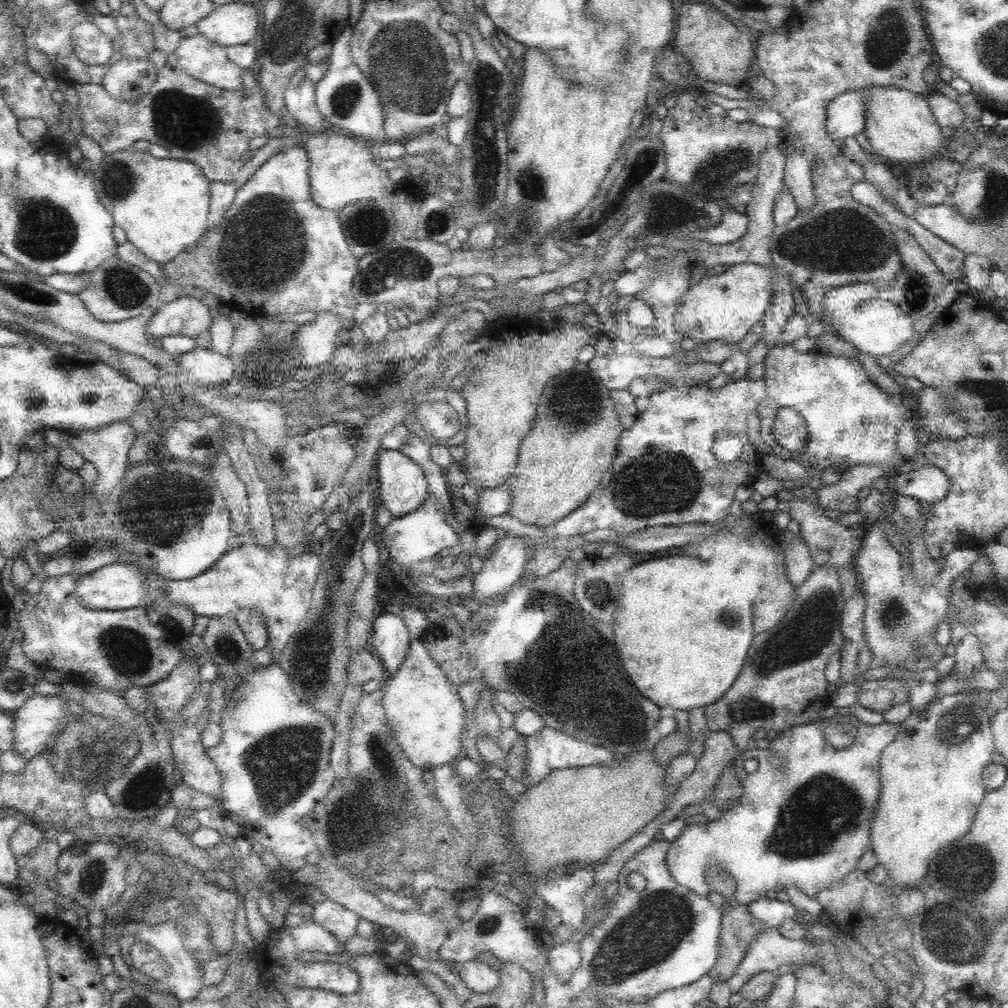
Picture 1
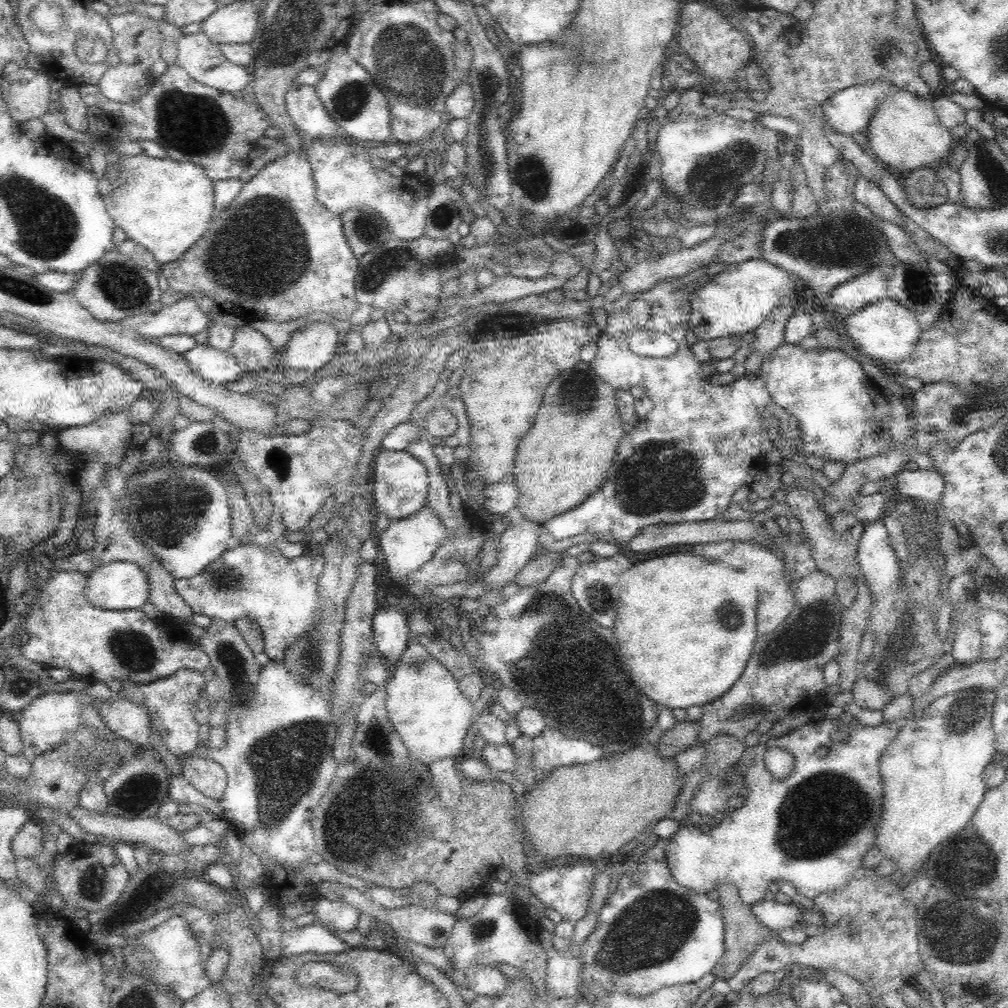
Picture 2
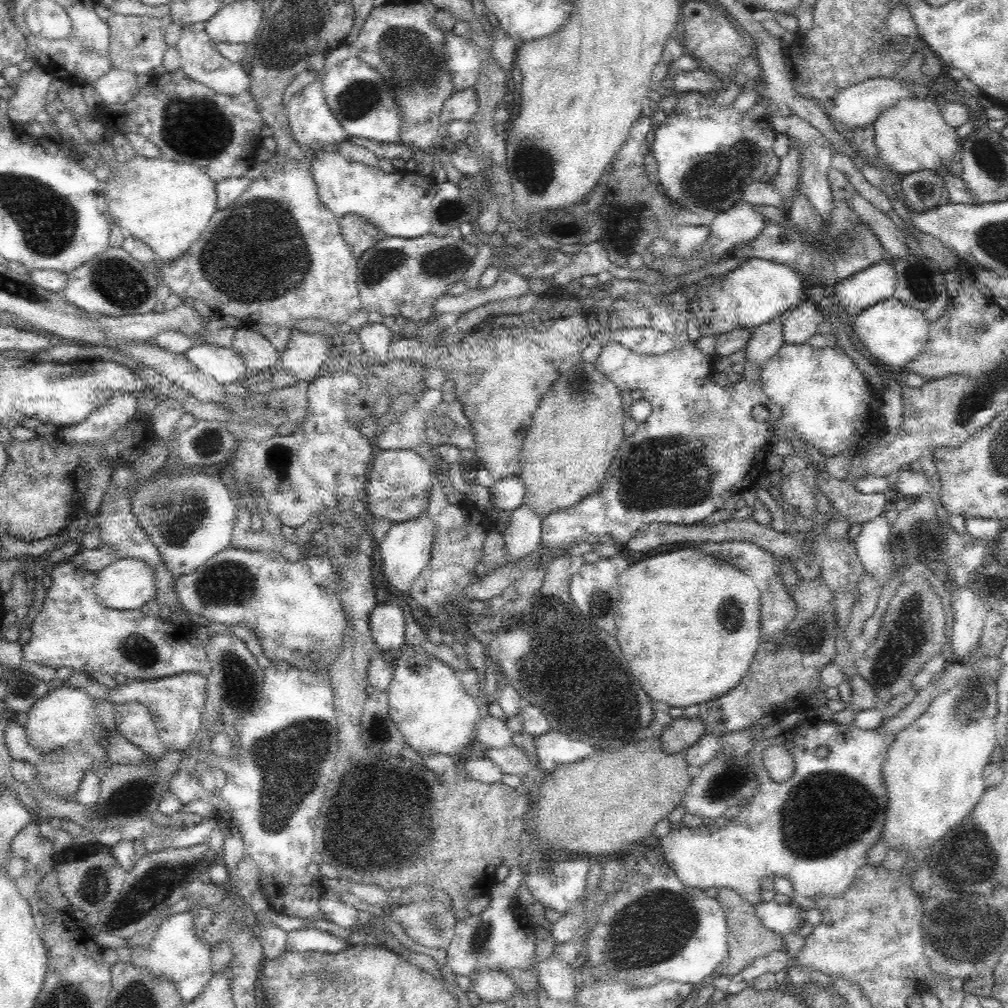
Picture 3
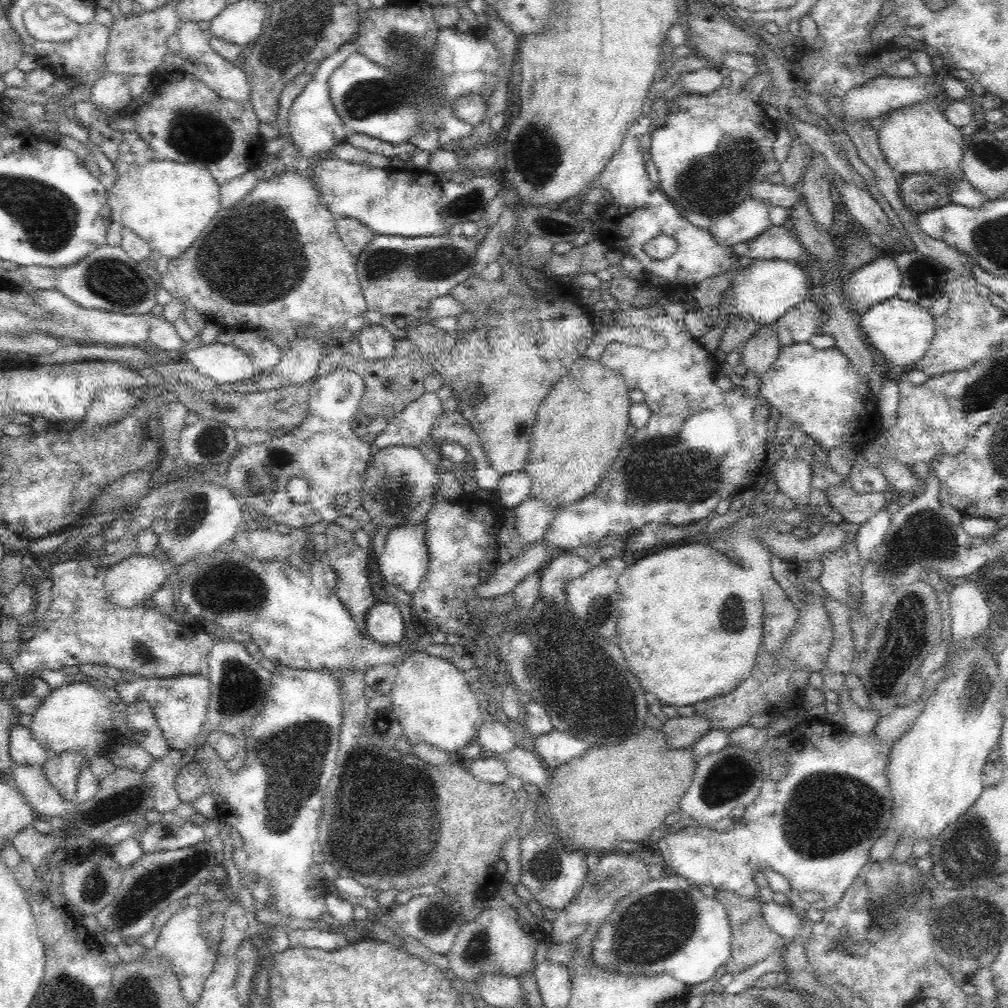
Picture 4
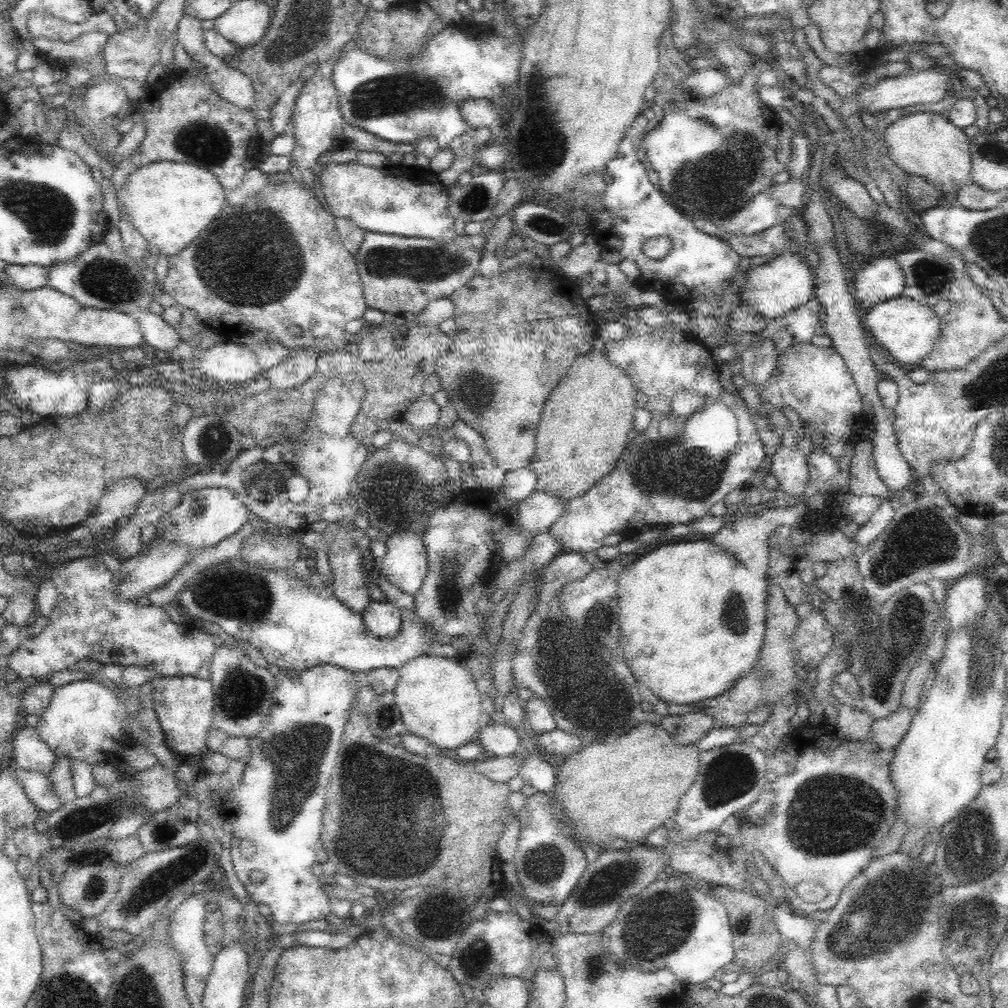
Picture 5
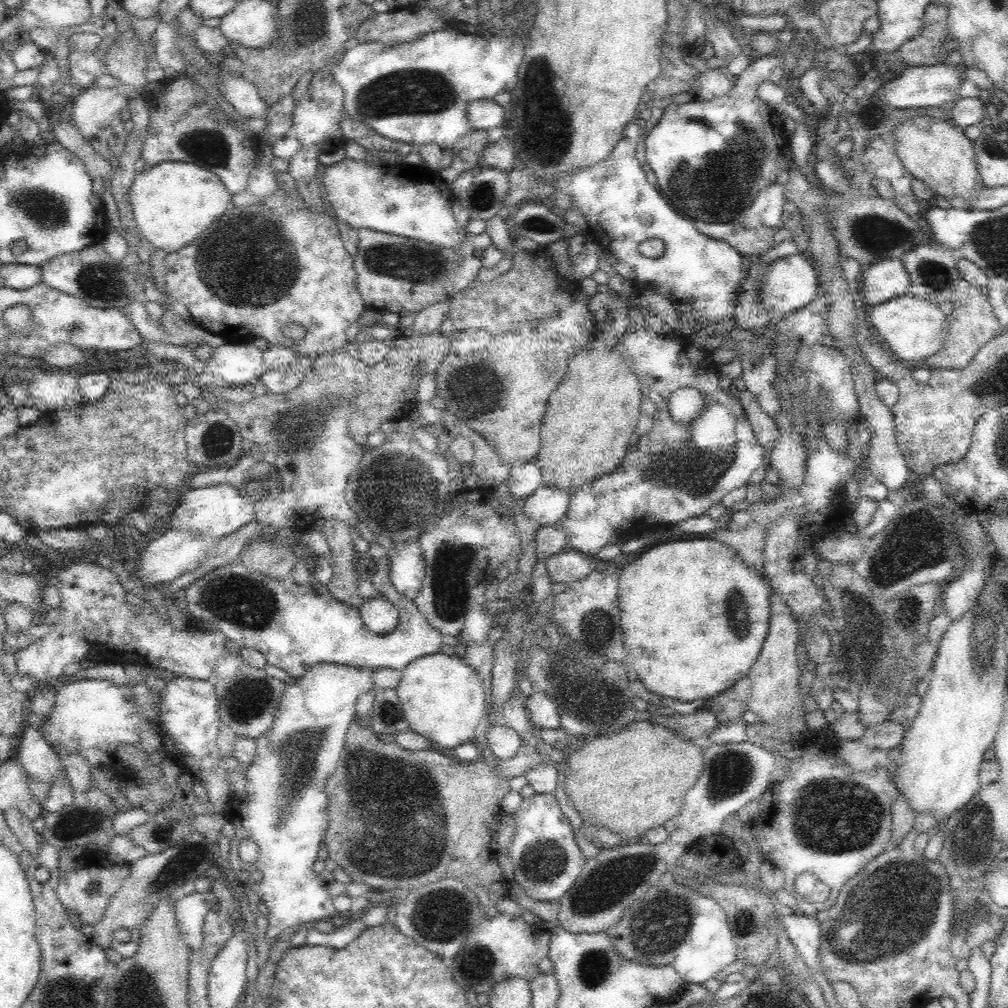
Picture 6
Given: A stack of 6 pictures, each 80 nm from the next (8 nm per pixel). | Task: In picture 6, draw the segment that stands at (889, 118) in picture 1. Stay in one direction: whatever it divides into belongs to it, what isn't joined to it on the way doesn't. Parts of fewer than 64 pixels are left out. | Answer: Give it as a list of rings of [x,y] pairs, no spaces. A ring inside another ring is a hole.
[[[918,116],[900,122],[891,134],[898,159],[913,178],[923,181],[936,196],[950,200],[952,208],[968,209],[966,200],[970,200],[983,183],[977,170],[973,141],[966,137],[963,129],[954,126],[949,119]]]

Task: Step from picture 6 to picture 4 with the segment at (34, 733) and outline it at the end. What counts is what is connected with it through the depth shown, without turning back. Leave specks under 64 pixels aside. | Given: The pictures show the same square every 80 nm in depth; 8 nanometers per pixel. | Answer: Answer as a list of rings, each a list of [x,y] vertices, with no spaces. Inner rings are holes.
[[[14,725],[10,730],[9,751],[15,765],[46,762],[48,751],[32,737],[28,727]]]

